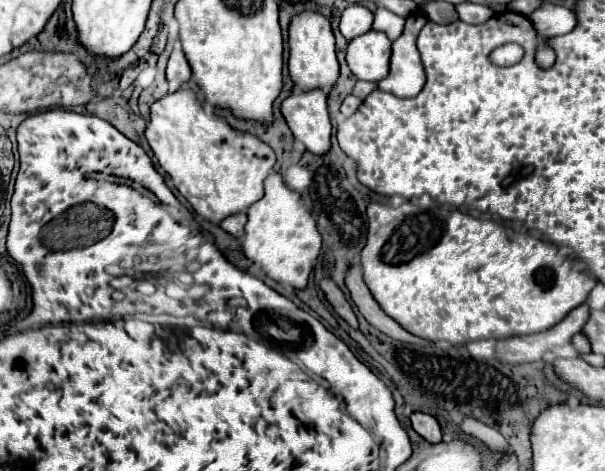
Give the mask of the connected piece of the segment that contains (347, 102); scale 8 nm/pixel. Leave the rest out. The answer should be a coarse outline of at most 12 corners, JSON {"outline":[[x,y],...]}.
{"outline":[[348,95],[342,103],[342,115],[350,117],[358,111],[360,101]]}

